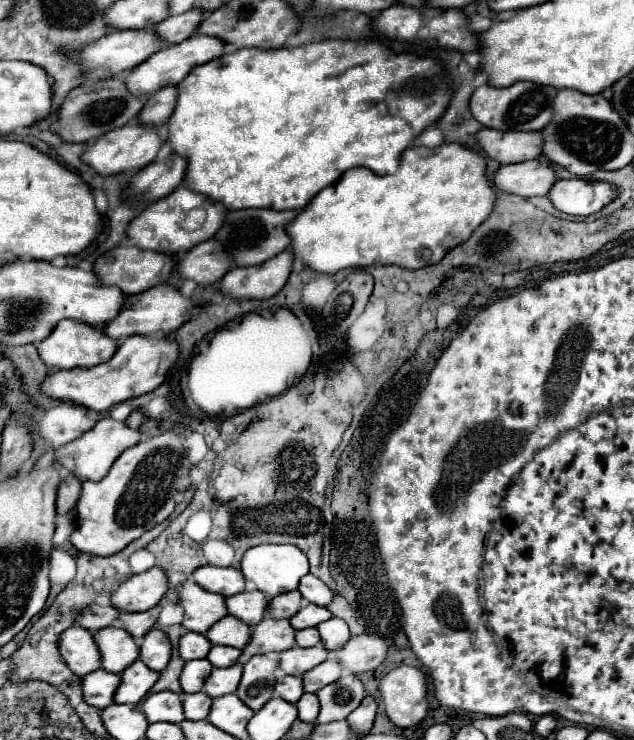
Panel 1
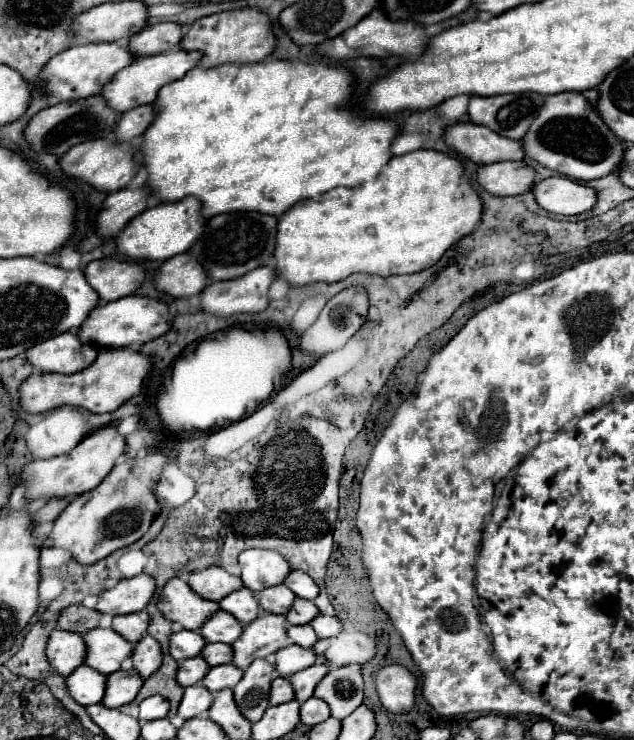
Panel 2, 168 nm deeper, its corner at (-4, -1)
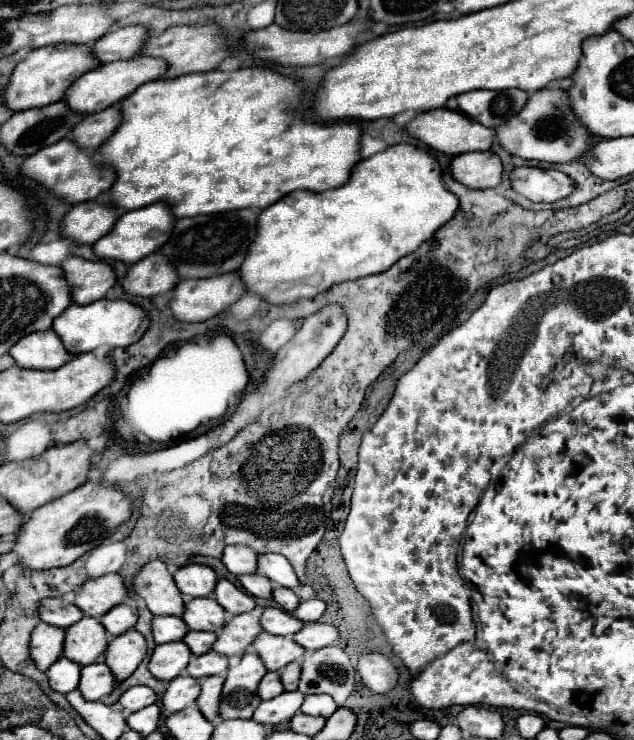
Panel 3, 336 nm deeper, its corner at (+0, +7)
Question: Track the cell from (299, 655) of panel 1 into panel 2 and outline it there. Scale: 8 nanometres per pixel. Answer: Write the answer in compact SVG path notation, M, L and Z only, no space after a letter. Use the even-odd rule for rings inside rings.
M290 645L284 649L278 649L274 653L274 667L280 677L290 677L310 665L316 663L316 653L312 649L304 649L300 645Z

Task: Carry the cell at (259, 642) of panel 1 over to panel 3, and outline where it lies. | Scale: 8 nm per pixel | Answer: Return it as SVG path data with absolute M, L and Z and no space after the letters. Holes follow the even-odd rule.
M256 605L248 613L228 617L226 625L216 631L218 639L212 647L212 651L226 655L226 657L232 657L232 655L242 657L246 653L248 645L252 645L252 641L264 631L260 625L262 613L264 613L264 607Z

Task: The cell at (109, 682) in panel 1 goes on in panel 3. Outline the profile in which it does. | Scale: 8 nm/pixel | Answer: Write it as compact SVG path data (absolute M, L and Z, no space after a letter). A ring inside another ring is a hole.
M60 657L60 661L48 669L48 679L50 687L58 693L70 693L80 683L80 665L68 661L66 657Z

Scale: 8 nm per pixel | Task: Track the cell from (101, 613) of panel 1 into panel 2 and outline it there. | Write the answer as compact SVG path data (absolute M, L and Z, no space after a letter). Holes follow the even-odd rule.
M70 605L58 615L58 629L84 635L90 629L98 627L98 621L100 613L96 613L94 609L88 609L84 605Z

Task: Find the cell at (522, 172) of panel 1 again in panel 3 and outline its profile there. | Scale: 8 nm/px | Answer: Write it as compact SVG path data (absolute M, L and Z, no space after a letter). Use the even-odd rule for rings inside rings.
M492 151L466 153L452 159L452 175L456 181L474 189L492 189L502 183L504 165Z

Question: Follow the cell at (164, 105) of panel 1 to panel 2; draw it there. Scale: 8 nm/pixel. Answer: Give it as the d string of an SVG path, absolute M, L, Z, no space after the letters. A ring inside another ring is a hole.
M140 105L122 113L122 121L118 121L118 129L114 129L118 143L130 143L134 137L140 137L150 123L154 121L152 105Z

